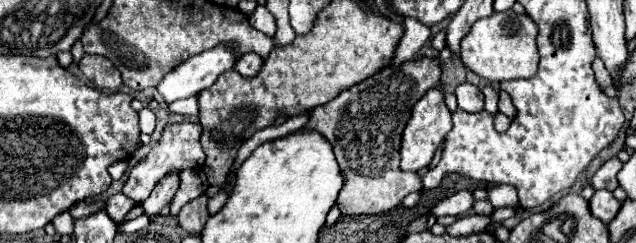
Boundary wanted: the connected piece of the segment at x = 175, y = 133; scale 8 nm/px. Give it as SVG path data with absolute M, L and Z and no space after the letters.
M194 122L172 124L172 126L168 126L164 130L158 146L152 148L152 152L130 170L128 180L126 180L126 184L122 188L122 192L128 198L132 198L136 204L140 204L140 202L144 202L148 198L148 194L152 192L152 188L156 186L156 182L160 178L164 178L168 172L172 172L172 170L182 172L186 168L194 170L194 168L200 168L204 164L204 160L206 160L206 154L204 154L202 146L200 146L200 126L194 124Z

